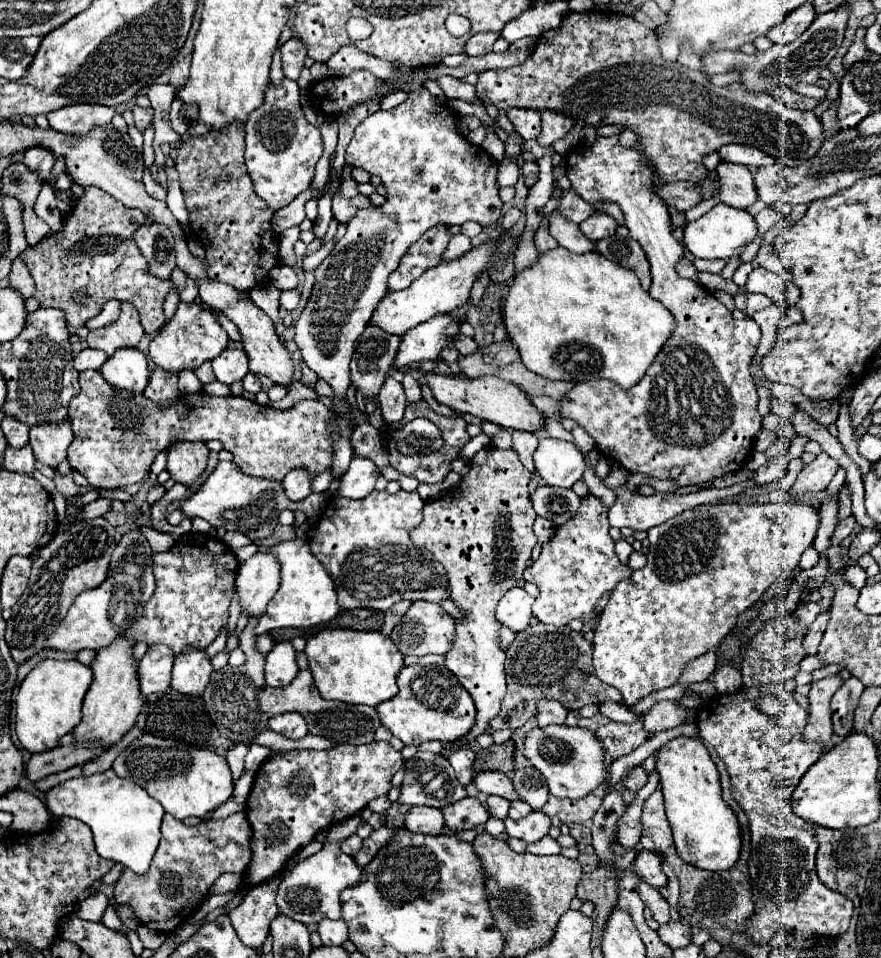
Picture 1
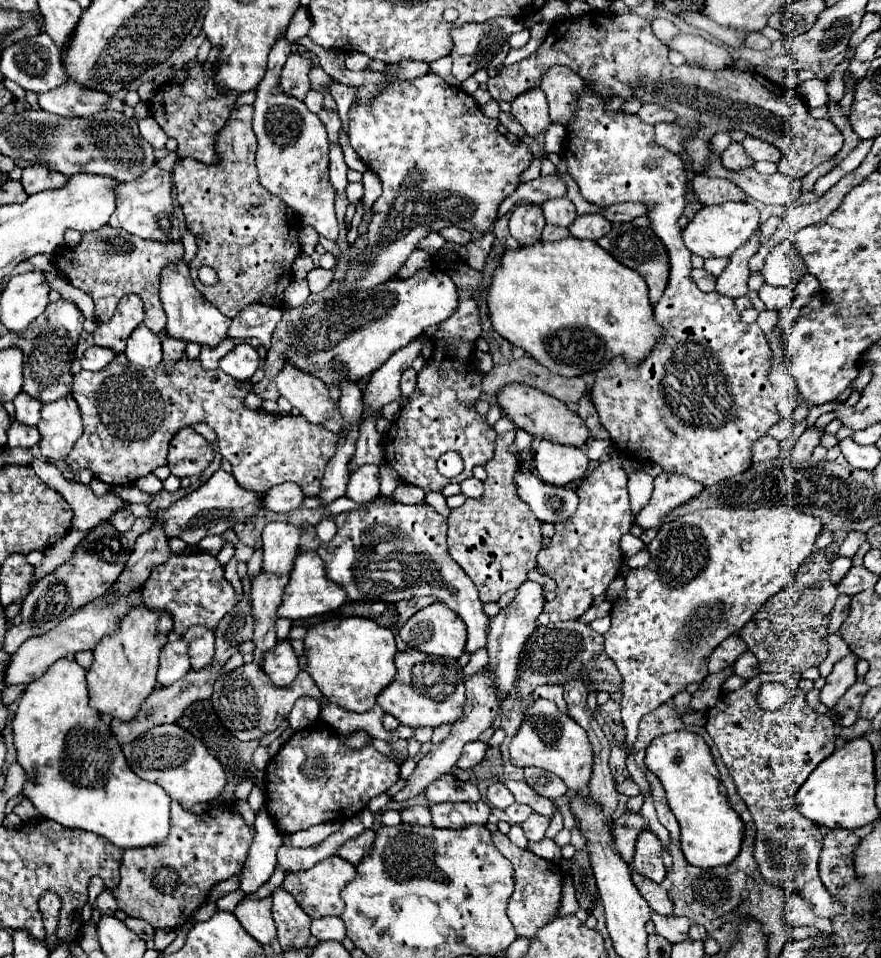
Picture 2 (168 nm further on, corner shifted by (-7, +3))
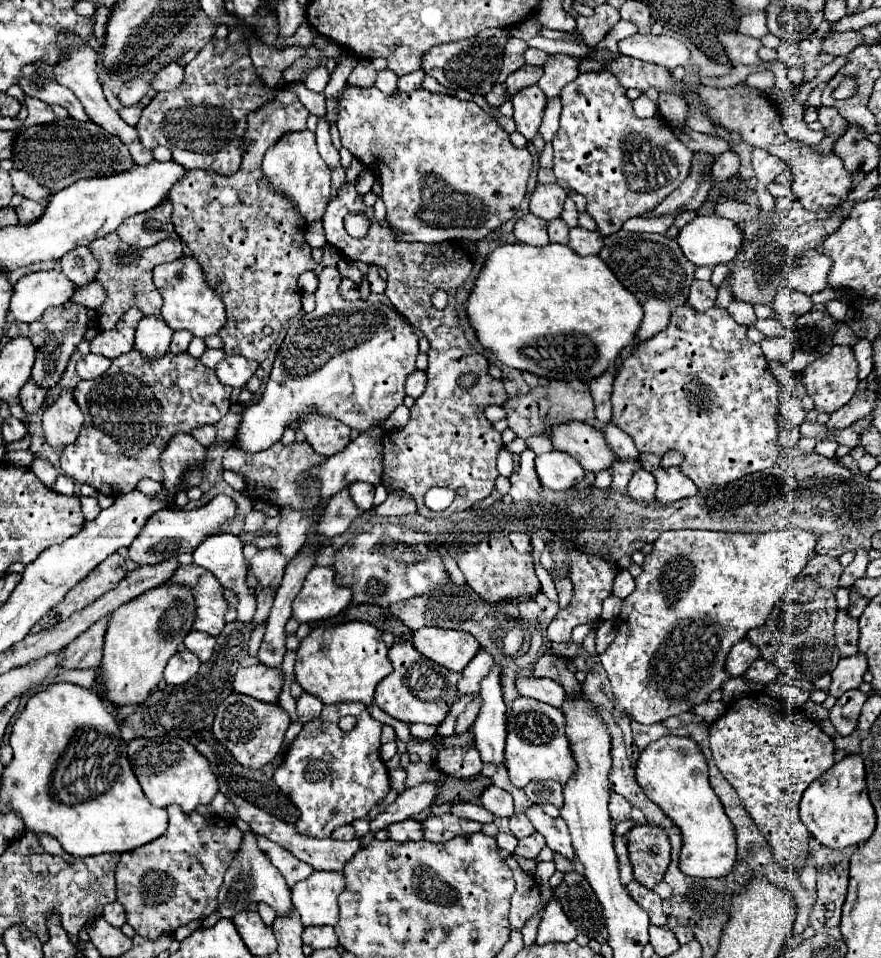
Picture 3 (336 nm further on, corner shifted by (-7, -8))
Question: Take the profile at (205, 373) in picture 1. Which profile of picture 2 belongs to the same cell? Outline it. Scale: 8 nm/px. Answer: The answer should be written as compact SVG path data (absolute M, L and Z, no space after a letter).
M226 337L218 347L202 347L200 351L200 363L204 369L218 369L218 361L234 347L234 341Z

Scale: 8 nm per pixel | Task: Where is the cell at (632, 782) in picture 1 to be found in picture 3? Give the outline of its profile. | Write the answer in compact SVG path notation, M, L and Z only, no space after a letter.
M612 792L612 796L610 796L610 818L612 818L614 822L630 820L630 810L632 810L630 802L624 800L620 794Z

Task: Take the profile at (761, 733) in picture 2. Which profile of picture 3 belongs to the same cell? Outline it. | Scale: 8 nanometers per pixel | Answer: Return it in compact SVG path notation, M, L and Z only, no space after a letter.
M756 692L756 694L746 694L746 696L738 698L736 702L732 702L728 706L726 714L720 716L716 722L712 722L710 748L712 748L712 756L714 756L718 770L730 782L730 786L734 786L744 808L756 822L758 830L770 842L770 846L774 850L774 858L782 866L800 866L810 856L810 852L808 852L810 850L808 848L810 832L802 824L800 814L798 814L800 798L802 798L804 790L820 774L824 774L828 768L832 768L832 764L834 764L832 738L828 734L824 734L824 730L818 724L814 724L812 720L796 716L794 708L786 706L786 702L782 698L772 698L764 692Z

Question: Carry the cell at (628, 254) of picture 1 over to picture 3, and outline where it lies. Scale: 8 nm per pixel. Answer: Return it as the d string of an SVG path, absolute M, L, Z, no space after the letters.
M620 230L604 240L604 248L598 256L644 308L644 320L636 332L634 346L642 340L650 340L656 336L656 332L662 332L668 326L674 308L680 308L688 300L688 290L694 282L696 266L686 260L678 242L668 236Z

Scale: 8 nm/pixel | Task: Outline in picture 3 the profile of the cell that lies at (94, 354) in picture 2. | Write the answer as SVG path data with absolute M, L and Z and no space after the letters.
M88 354L84 358L78 360L76 364L76 372L82 380L92 380L102 376L106 370L110 368L110 360L104 356L96 356L96 354Z

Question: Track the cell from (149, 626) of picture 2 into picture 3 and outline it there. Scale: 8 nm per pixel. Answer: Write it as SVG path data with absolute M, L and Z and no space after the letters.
M160 584L112 612L104 636L100 696L118 706L144 702L150 690L162 680L168 660L178 652L178 644L192 630L194 620L196 604L184 584Z

